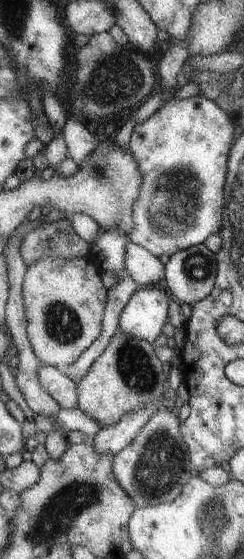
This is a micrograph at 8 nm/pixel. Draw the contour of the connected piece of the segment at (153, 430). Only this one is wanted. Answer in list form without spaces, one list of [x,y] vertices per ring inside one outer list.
[[[168,409],[155,413],[142,425],[139,433],[115,454],[113,467],[116,480],[137,508],[173,502],[192,479],[193,469],[178,417]]]

